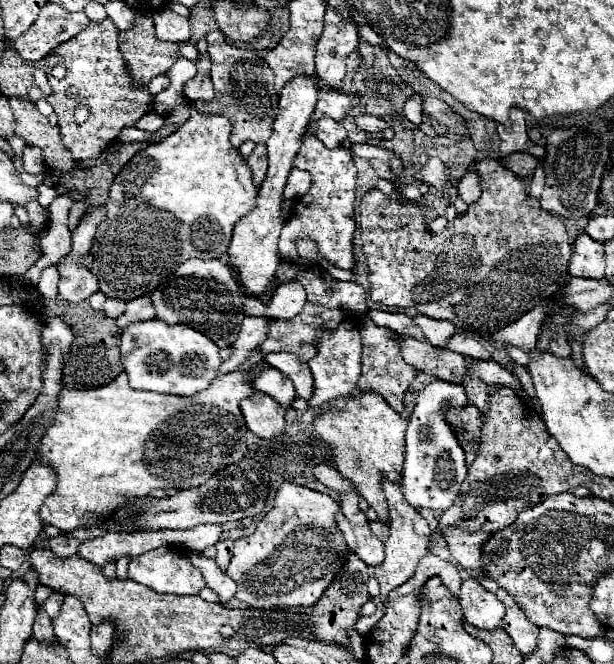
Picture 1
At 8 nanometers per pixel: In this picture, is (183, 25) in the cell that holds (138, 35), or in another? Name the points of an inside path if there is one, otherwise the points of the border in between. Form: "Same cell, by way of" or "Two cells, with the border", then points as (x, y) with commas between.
Two cells, with the border (153, 11), (153, 18), (155, 23), (155, 36), (157, 36), (157, 38), (159, 38), (159, 40), (162, 41), (179, 41), (180, 43)

